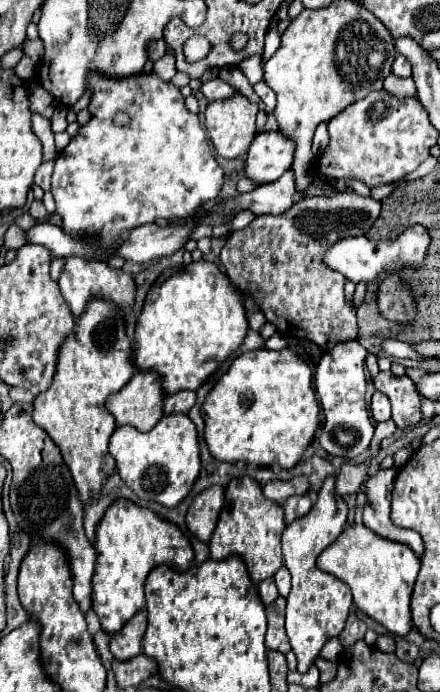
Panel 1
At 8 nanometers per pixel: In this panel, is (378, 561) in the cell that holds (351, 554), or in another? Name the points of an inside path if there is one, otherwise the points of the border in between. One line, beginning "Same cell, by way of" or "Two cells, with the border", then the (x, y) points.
Same cell, by way of (376, 552)

